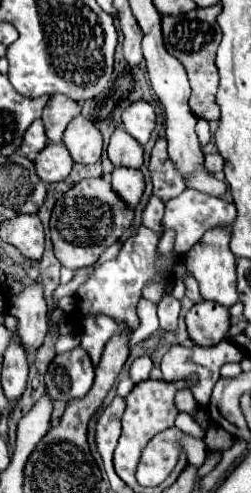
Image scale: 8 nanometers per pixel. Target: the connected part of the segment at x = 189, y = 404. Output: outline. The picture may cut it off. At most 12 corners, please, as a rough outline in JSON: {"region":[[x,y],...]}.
{"region":[[188,390],[176,394],[178,412],[196,418],[198,404]]}

